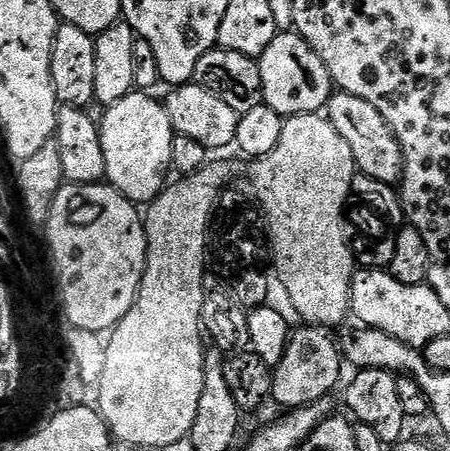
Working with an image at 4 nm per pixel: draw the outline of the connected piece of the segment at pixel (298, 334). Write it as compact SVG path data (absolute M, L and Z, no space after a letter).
M302 325L291 334L286 343L286 352L281 361L272 371L272 399L279 403L282 409L293 409L314 405L317 399L322 399L338 383L342 375L343 360L340 358L340 347L329 339L325 330L313 325Z

